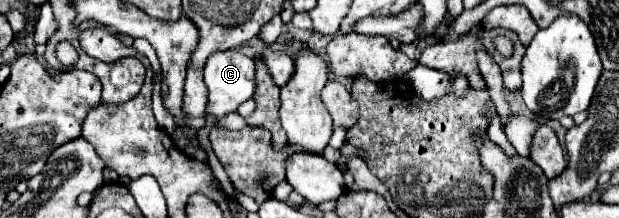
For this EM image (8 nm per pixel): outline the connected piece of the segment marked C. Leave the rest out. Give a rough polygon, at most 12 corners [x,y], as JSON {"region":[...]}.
{"region":[[229,49],[205,65],[207,117],[253,97],[255,61]]}

